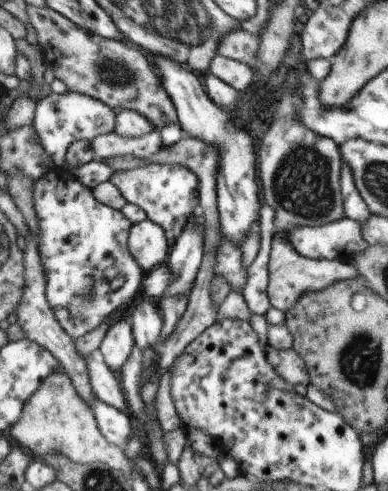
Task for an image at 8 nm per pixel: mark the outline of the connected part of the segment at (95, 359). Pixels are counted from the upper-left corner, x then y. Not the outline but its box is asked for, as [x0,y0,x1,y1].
[86,354,129,413]

